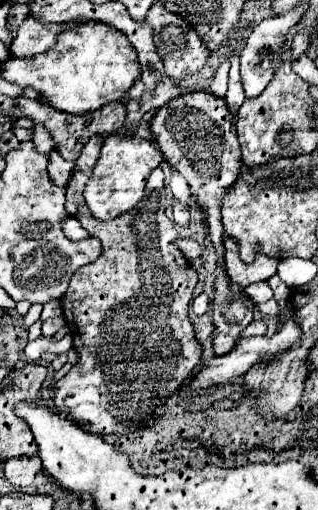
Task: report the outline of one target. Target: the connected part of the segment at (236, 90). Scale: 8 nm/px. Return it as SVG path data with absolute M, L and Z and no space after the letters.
M233 52L231 58L231 70L229 70L229 90L227 90L227 104L231 106L229 110L233 112L233 118L237 118L237 110L241 108L243 100L245 100L245 94L243 94L243 86L241 86L241 78L239 78L239 56Z

